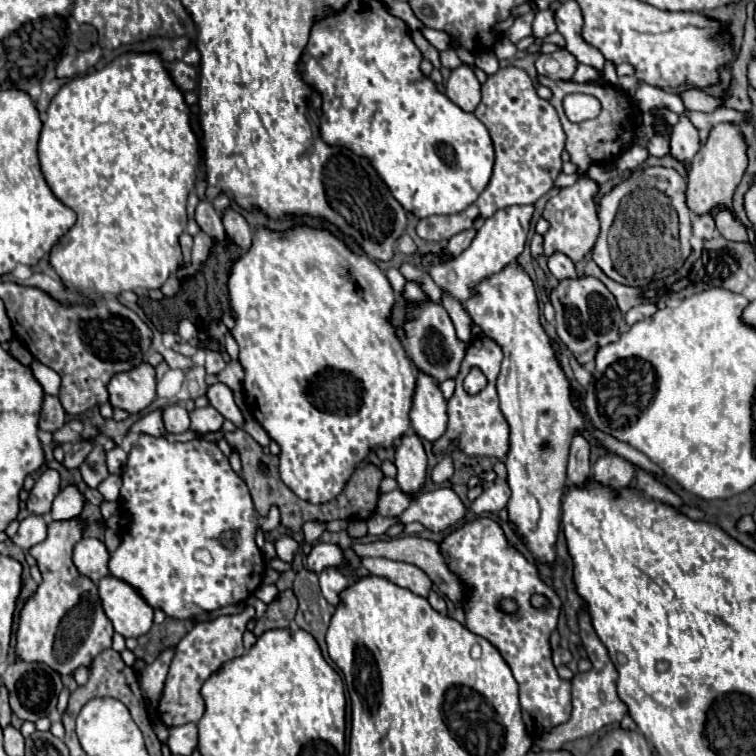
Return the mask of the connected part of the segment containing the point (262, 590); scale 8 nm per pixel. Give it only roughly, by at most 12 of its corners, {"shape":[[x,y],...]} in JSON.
{"shape":[[262,584],[255,595],[266,604],[279,591],[275,584]]}

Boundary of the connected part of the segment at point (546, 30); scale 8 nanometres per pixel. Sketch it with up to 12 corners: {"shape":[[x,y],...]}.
{"shape":[[539,11],[533,21],[533,35],[543,39],[557,27],[553,11]]}

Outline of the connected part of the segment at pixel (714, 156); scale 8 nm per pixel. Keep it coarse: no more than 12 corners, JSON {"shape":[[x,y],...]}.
{"shape":[[735,123],[711,127],[689,169],[687,205],[731,207],[747,169]]}

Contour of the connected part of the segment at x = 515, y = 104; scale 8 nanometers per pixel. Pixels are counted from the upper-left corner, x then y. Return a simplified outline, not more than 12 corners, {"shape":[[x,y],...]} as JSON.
{"shape":[[523,69],[483,83],[487,189],[455,215],[421,219],[443,241],[499,209],[533,205],[561,173],[557,111]]}

